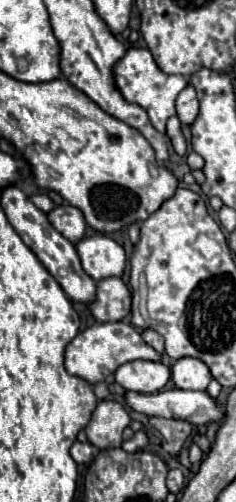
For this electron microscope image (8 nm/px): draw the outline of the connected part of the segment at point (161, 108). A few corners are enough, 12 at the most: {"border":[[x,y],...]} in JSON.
{"border":[[134,46],[134,74],[114,68],[128,102],[146,108],[166,132],[174,100],[188,84],[164,74],[150,50]]}

